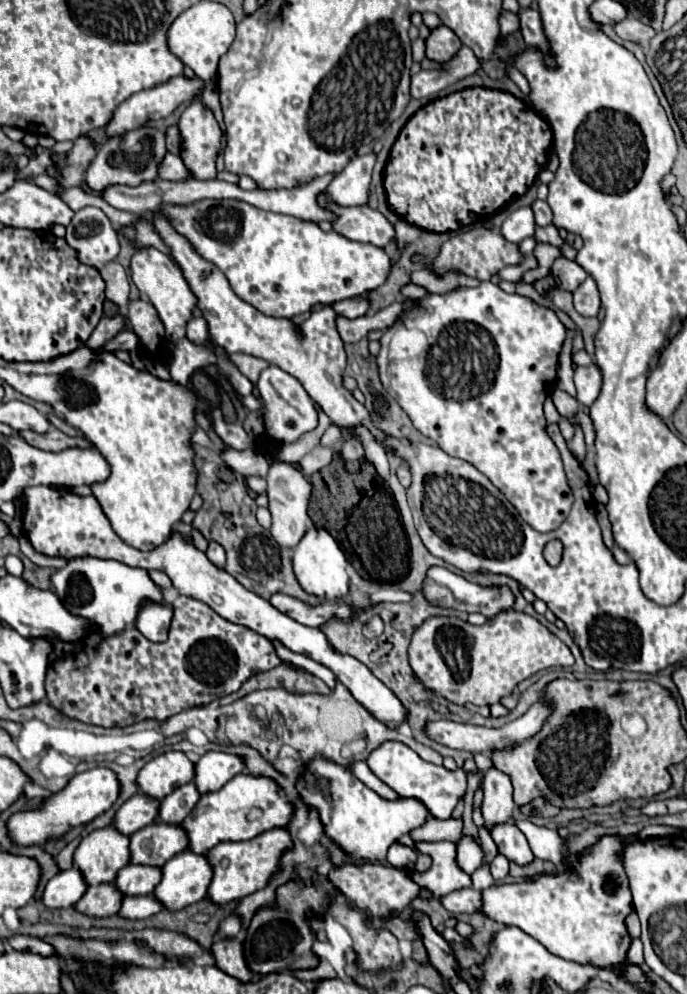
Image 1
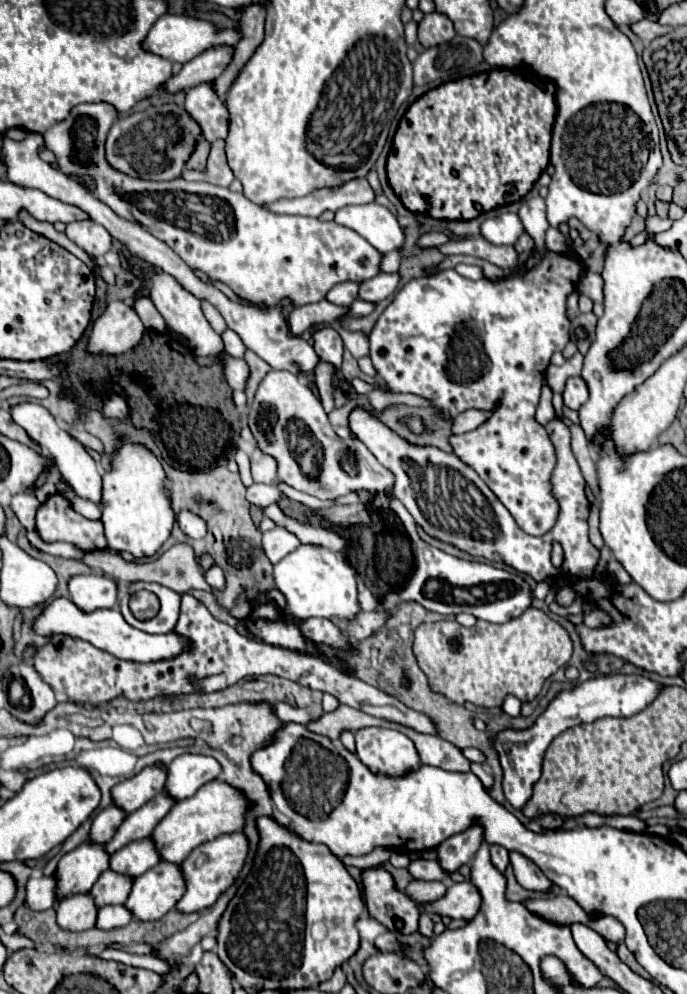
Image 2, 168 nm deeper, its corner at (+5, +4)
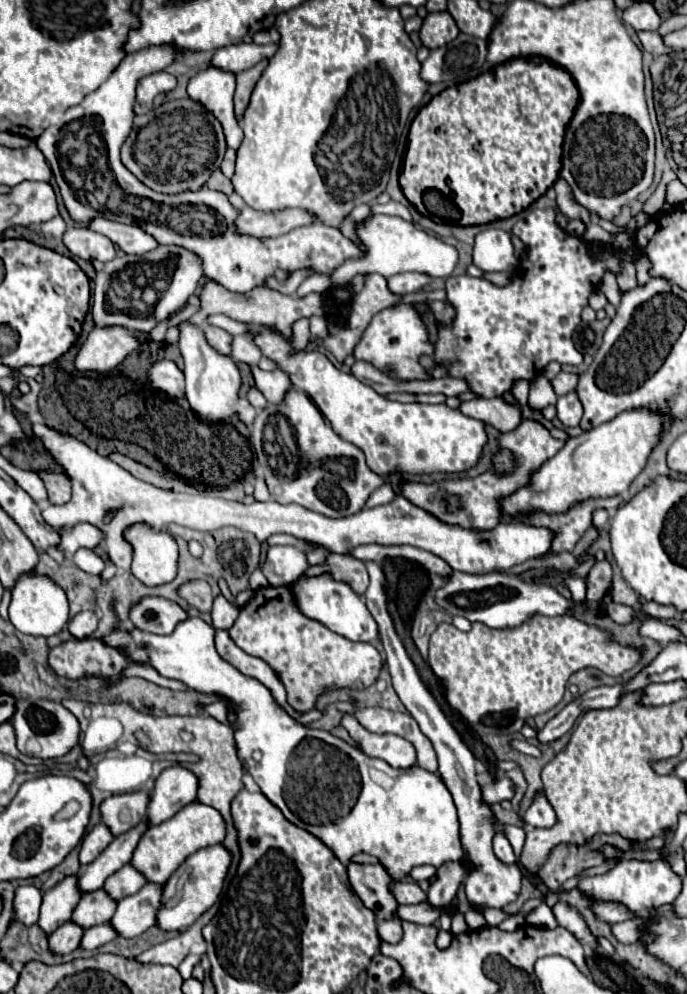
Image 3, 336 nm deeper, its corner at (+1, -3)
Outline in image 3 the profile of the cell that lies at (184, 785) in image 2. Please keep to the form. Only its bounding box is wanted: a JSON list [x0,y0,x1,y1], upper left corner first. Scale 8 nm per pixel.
[147,767,197,827]

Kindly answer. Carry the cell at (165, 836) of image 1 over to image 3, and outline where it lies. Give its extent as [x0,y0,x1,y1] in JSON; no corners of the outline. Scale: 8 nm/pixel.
[103,865,145,901]

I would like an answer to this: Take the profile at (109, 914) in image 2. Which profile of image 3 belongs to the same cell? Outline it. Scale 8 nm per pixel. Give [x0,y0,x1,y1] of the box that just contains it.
[79,923,117,951]

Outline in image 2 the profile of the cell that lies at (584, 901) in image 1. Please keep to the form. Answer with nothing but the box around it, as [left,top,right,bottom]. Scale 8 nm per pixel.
[423,882,481,920]

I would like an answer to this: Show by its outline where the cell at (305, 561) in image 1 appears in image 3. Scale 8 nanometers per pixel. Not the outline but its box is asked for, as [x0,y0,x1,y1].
[293,575,379,643]

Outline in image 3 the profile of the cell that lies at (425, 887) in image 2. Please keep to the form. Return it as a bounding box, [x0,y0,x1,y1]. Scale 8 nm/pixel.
[389,881,427,903]

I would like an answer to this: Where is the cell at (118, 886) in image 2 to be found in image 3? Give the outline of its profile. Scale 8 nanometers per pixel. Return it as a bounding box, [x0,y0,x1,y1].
[71,889,117,929]

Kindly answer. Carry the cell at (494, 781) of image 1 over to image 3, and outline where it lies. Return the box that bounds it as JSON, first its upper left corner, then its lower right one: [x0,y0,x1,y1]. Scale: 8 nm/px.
[427,861,465,909]

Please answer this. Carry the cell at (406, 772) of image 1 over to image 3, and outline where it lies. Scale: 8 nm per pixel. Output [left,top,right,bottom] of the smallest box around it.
[341,715,415,769]

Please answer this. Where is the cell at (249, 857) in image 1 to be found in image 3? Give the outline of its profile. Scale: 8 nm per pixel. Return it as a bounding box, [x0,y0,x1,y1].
[157,843,231,931]

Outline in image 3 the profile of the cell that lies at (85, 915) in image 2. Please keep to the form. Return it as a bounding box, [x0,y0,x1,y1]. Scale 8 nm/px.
[49,921,83,955]

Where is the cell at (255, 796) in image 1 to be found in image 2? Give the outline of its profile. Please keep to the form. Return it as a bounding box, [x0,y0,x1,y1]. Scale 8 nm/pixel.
[151,778,251,864]

